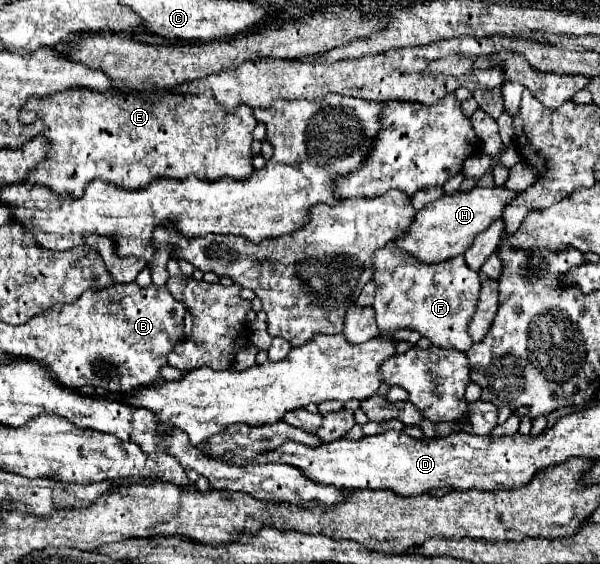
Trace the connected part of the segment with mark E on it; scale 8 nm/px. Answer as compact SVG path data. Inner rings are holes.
M66 89L60 93L52 93L46 97L28 97L28 101L20 109L20 123L32 125L42 119L50 151L36 169L30 171L24 183L44 185L52 193L58 195L82 195L82 189L94 181L102 179L122 189L144 189L156 177L168 179L186 179L194 175L204 181L218 181L224 177L230 179L246 179L252 169L252 129L256 127L256 119L252 115L252 107L240 105L236 111L224 111L214 99L210 91L204 93L182 93L178 97L138 97L138 95L116 95L108 97L90 89Z

